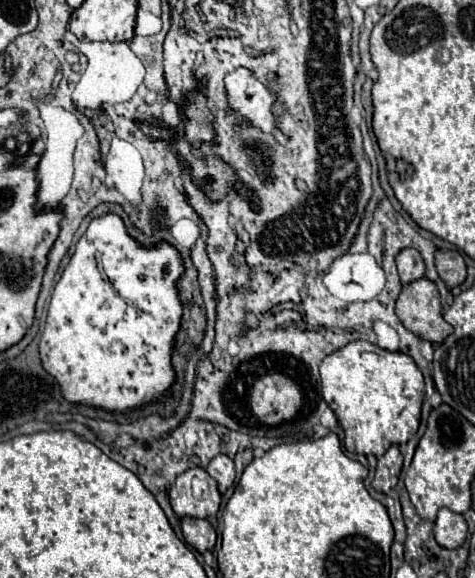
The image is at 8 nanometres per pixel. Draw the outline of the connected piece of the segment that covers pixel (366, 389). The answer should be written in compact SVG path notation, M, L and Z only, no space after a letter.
M349 342L337 352L325 356L321 362L321 386L323 398L329 408L335 412L343 432L345 432L345 448L353 454L373 454L381 458L393 444L409 442L419 430L421 418L421 402L423 402L423 374L415 366L413 358L403 352L389 352L371 342Z

